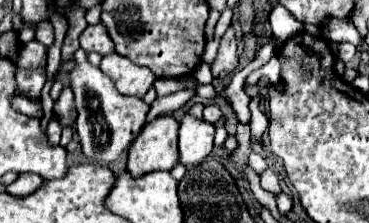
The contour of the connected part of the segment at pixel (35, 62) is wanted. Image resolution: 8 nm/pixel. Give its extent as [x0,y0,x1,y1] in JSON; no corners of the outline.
[18,40,46,68]

